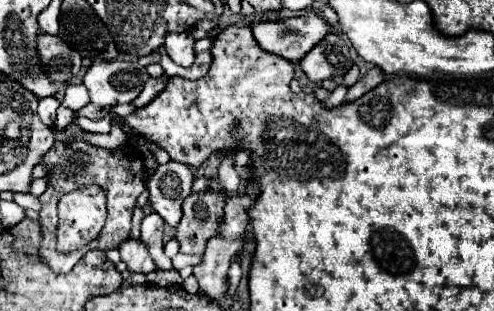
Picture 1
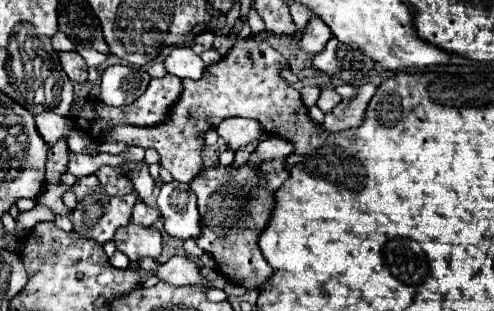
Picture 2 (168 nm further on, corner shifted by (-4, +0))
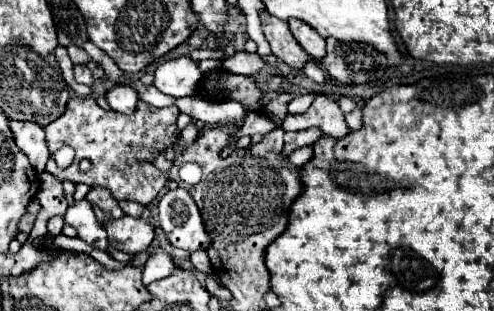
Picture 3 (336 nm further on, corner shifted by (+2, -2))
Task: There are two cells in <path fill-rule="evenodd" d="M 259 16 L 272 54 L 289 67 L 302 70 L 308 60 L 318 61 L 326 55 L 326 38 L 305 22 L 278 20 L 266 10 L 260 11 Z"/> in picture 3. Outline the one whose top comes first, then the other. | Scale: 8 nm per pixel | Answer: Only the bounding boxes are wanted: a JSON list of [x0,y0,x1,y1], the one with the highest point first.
[[259,10,312,70],[287,19,326,61]]

